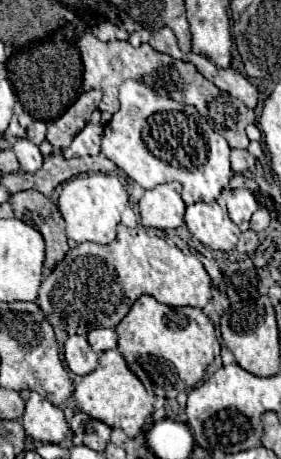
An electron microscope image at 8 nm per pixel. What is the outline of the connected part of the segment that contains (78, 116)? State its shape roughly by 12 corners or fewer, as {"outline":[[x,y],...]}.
{"outline":[[85,92],[57,120],[47,140],[65,150],[101,102],[101,92]]}

